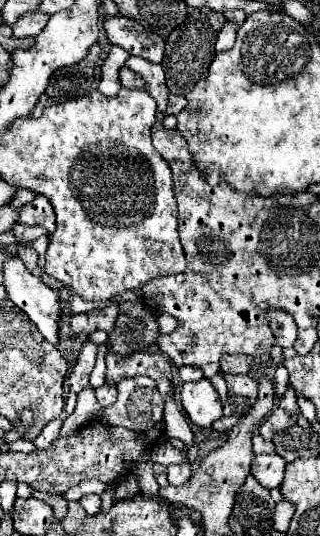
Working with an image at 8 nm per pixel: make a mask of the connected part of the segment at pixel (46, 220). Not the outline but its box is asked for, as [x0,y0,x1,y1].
[19,194,55,234]

